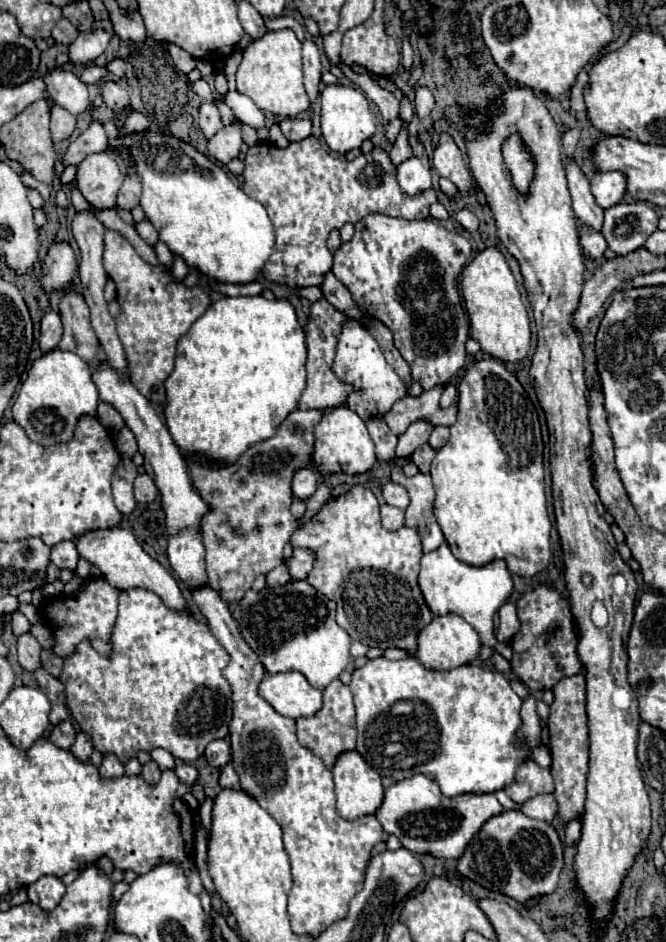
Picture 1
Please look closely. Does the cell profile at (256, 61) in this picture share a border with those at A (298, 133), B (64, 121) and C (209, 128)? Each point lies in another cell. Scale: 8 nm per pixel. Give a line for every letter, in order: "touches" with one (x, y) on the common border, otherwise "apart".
A: touches (295, 116)
B: apart
C: apart

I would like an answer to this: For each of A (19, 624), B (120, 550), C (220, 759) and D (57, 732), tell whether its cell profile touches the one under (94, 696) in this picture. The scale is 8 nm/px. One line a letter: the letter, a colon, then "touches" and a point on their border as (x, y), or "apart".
A: apart
B: touches (159, 597)
C: touches (211, 742)
D: touches (74, 723)

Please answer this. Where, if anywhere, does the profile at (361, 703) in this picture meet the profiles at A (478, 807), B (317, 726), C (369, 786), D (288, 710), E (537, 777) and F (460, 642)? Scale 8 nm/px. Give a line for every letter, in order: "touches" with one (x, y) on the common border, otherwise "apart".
A: touches (439, 786)
B: touches (355, 715)
C: touches (367, 762)
D: apart
E: touches (515, 771)
F: touches (441, 669)

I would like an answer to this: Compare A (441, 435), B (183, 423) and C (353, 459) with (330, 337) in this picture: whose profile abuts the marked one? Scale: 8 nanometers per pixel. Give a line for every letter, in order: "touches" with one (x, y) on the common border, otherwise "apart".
A: apart
B: touches (304, 367)
C: touches (333, 407)

